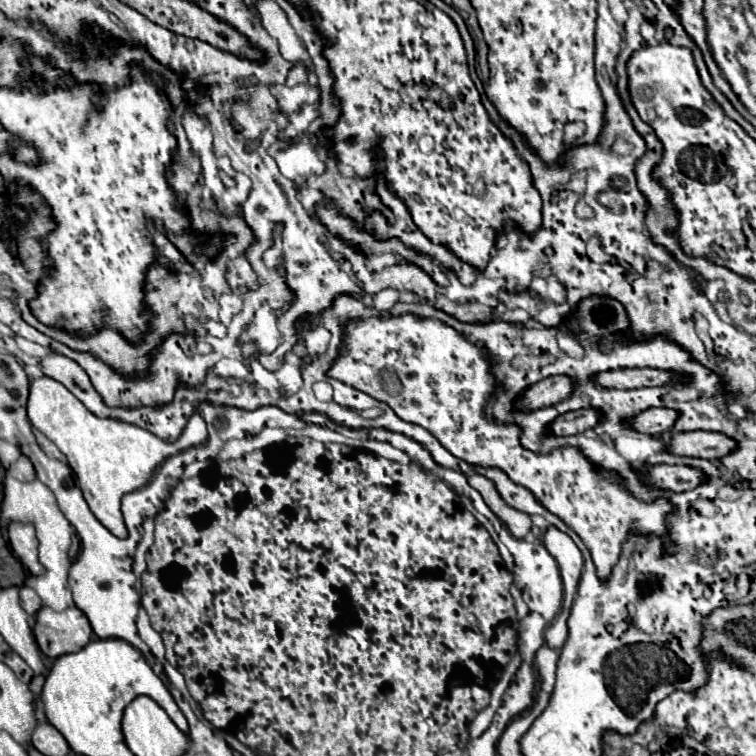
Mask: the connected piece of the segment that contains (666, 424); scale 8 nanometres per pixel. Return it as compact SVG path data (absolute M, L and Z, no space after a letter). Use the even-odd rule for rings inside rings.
M668 407L648 409L646 413L640 413L638 417L634 417L632 425L640 433L660 435L660 433L670 433L678 417L680 417L680 413L676 409L668 409Z

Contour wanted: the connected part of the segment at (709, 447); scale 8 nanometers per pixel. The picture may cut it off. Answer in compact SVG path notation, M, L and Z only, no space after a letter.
M692 431L692 433L676 433L670 439L668 449L678 455L702 457L702 459L722 459L728 453L738 449L736 439L724 433L710 431Z

